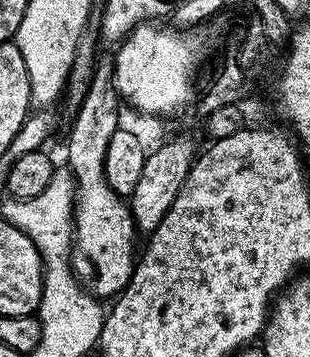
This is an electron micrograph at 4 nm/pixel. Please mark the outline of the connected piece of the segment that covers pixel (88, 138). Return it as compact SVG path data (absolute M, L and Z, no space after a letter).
M99 49L88 92L68 134L68 163L75 182L74 232L71 234L70 263L78 280L97 298L115 297L130 282L136 258L136 227L129 205L112 192L103 172L104 153L112 134L120 128L121 101L114 84L115 51Z

